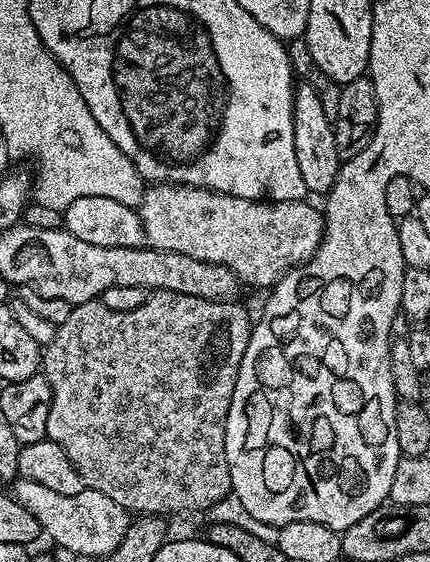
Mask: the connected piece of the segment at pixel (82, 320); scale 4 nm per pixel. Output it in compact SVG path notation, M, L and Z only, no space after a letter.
M154 291L135 310L111 310L103 306L100 299L88 300L86 304L75 304L67 322L57 325L55 338L43 348L43 375L53 391L51 415L47 418L47 437L59 442L67 453L67 458L79 470L79 478L84 487L107 494L111 502L119 502L130 514L164 517L165 512L204 513L215 502L232 493L231 470L227 462L225 445L225 419L231 406L231 394L235 394L235 378L239 378L239 362L247 350L249 335L253 332L254 321L249 320L249 312L236 299L208 300L191 294Z

